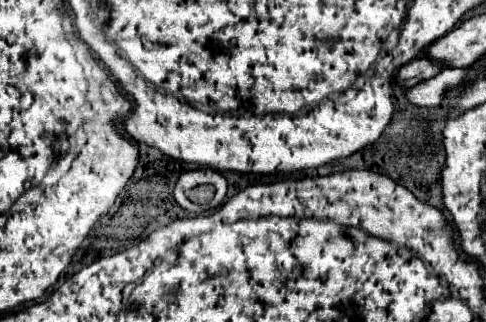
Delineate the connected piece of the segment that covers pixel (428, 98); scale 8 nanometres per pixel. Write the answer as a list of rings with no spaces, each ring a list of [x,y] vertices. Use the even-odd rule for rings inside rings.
[[[464,68],[442,70],[434,78],[424,80],[418,86],[410,88],[406,92],[406,98],[414,106],[438,106],[450,90],[454,90],[454,88],[460,86],[460,82],[462,82],[464,76],[466,76]]]

